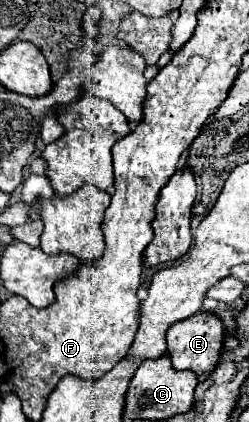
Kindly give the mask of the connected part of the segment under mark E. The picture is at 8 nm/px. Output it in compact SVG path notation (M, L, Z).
M197 313L197 317L189 317L185 321L179 321L177 325L171 325L167 331L167 351L173 367L177 371L189 369L197 375L209 375L221 357L223 349L223 339L225 339L225 327L221 319L213 313Z

